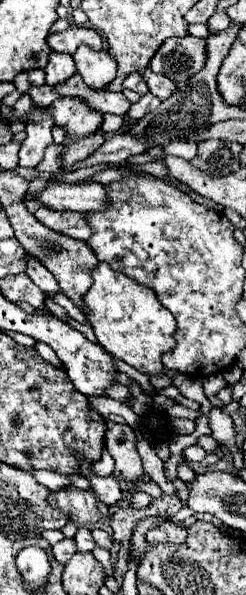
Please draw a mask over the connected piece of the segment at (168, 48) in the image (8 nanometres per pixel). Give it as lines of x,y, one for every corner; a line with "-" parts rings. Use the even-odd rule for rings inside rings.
186,35
182,39
166,39
152,57
150,69
178,83
200,71
204,63
206,63
204,39

